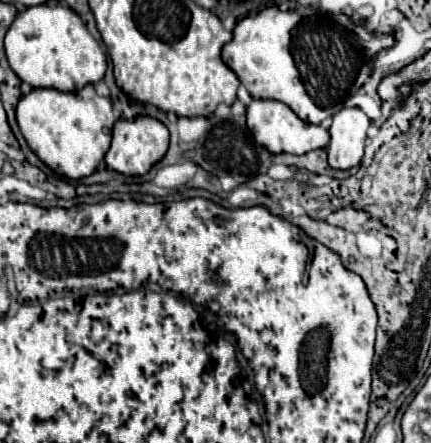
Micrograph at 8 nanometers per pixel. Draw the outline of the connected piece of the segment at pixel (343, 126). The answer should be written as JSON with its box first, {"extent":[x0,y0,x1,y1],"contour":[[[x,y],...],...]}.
{"extent":[329,108,371,170],"contour":[[[343,108],[333,116],[329,134],[329,166],[335,170],[349,170],[359,166],[363,158],[363,142],[371,120],[359,108]]]}

